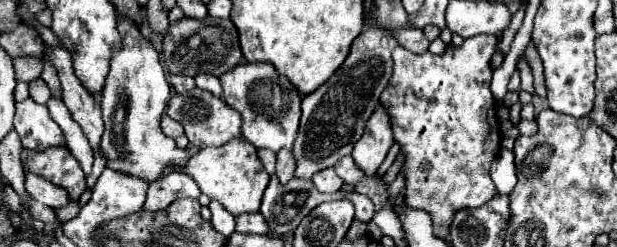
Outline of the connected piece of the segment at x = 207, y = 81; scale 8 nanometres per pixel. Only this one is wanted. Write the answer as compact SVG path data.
M200 75L200 77L196 77L194 81L196 81L196 87L206 89L206 91L210 91L212 95L220 97L222 89L220 89L220 81L218 81L218 77L214 77L214 75Z

